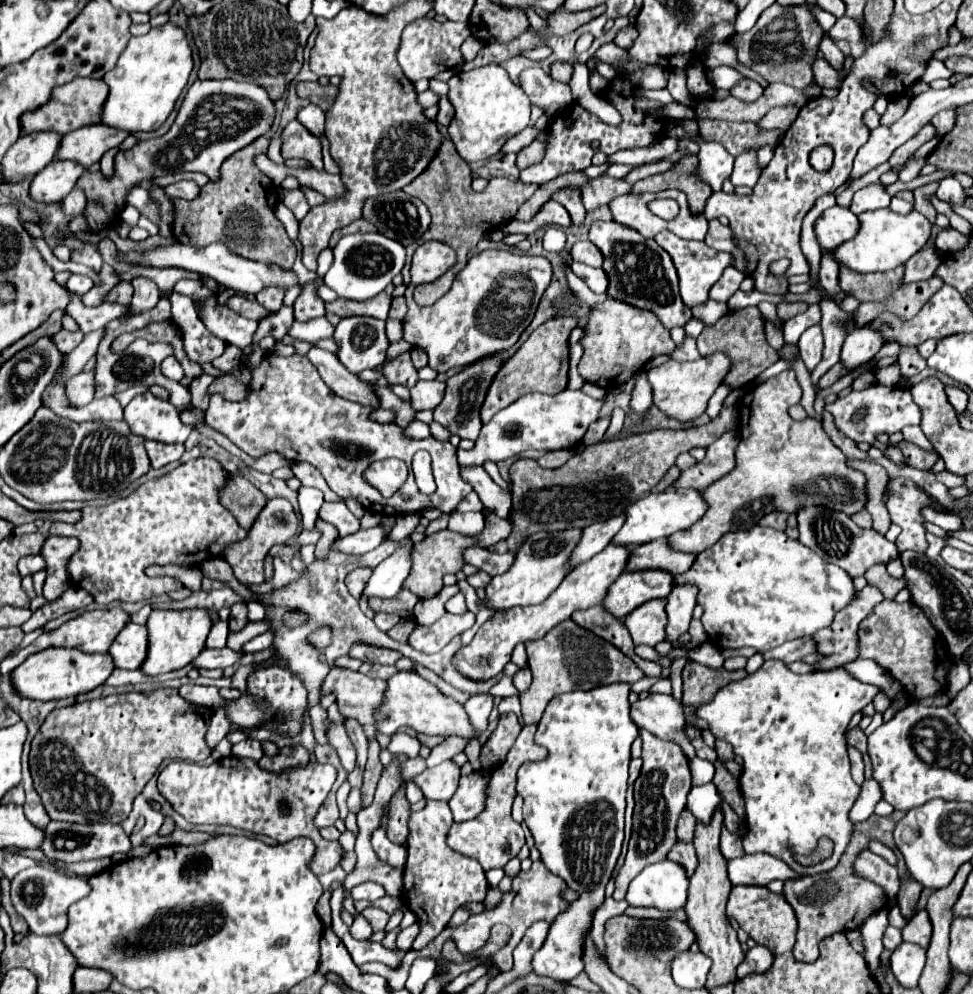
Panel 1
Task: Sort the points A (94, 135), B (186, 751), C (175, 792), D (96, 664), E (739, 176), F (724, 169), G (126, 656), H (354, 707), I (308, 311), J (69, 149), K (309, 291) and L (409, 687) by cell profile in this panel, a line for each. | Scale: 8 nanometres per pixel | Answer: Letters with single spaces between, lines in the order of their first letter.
A J
B
C
D
E
F
G
H
I K
L

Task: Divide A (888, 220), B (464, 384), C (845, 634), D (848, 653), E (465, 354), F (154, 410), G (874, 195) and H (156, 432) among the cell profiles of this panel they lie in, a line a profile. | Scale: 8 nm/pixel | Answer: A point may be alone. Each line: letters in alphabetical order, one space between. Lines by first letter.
A
B
C D
E
F H
G

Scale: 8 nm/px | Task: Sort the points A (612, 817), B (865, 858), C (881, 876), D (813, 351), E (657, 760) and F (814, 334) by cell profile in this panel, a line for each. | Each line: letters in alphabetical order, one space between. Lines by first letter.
A
B C
D F
E

